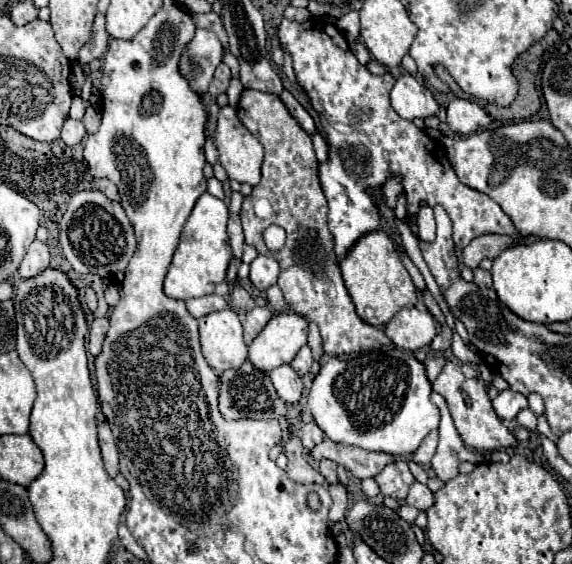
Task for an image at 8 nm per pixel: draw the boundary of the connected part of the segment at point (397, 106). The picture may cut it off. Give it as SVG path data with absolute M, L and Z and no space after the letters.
M410 73L398 77L394 89L390 91L392 107L402 119L426 119L430 115L440 113L440 105L434 99L432 91L428 91L422 83L418 83Z

